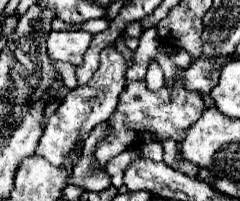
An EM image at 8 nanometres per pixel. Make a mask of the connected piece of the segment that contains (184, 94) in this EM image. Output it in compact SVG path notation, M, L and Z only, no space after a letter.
M182 70L176 76L174 88L162 88L158 92L150 92L146 88L144 80L142 82L130 82L128 88L120 94L118 108L112 114L112 120L110 120L112 132L104 142L98 144L94 156L96 156L98 164L104 168L110 158L118 156L120 152L124 152L132 146L140 146L148 140L162 142L164 138L174 138L176 142L182 142L190 124L196 122L200 116L202 116L202 100L198 96L198 92L184 90Z

